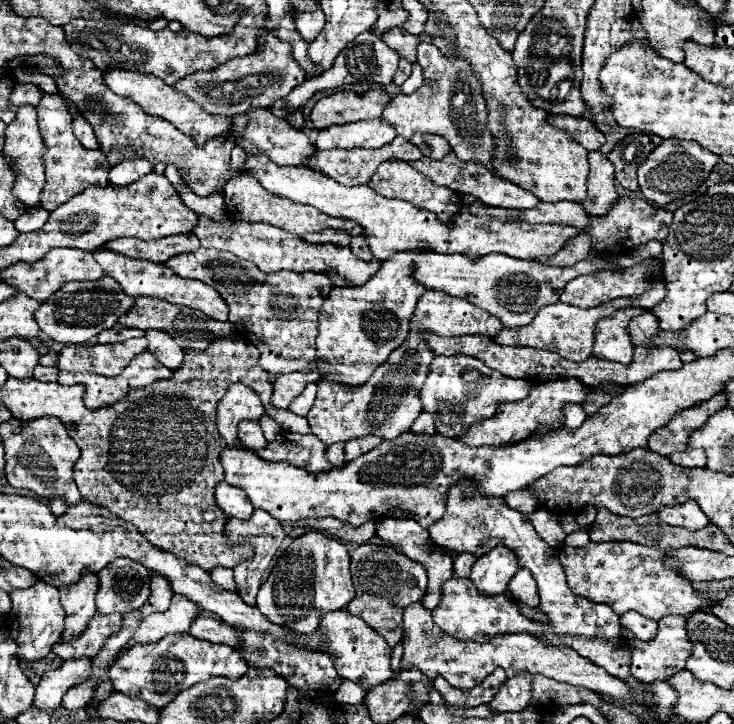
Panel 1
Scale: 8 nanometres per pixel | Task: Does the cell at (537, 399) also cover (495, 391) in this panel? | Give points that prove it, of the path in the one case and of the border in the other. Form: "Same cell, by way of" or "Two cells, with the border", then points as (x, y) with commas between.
Two cells, with the border (460, 439), (467, 432), (467, 429), (477, 424), (477, 421), (496, 415), (499, 403), (518, 402), (518, 400), (528, 396), (532, 391), (533, 383)

